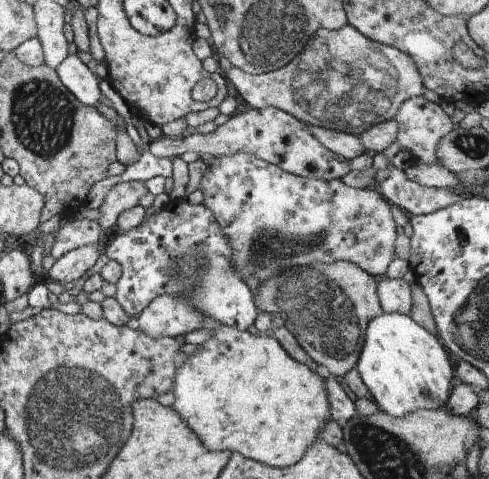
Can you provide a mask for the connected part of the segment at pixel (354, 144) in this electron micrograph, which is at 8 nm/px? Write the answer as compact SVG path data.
M310 125L308 130L328 150L346 159L353 159L368 152L364 148L364 144L360 142L360 136L358 134L336 132L334 129L316 128L314 125Z

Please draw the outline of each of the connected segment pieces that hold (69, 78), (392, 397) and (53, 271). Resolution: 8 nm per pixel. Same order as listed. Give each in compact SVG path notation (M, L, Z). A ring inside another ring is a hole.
M77 53L69 54L62 62L55 68L58 76L61 78L62 84L69 89L86 106L96 106L98 100L103 95L100 91L100 78L89 68L88 65L80 59Z
M400 313L380 314L370 321L357 370L379 410L398 418L416 410L445 407L456 381L456 368L442 340Z
M90 244L67 252L57 259L48 271L50 280L58 281L63 285L83 280L88 270L98 262L98 258L100 258L98 244Z

